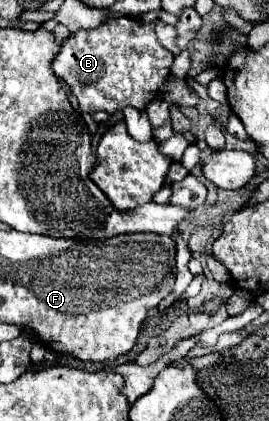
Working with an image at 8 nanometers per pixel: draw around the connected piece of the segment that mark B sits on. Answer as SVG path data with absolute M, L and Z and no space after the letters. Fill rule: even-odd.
M119 17L101 23L97 29L79 31L73 37L67 37L61 53L53 61L53 71L71 87L81 111L115 113L125 107L145 109L155 101L161 85L169 77L171 63L173 55L157 43L155 23Z

